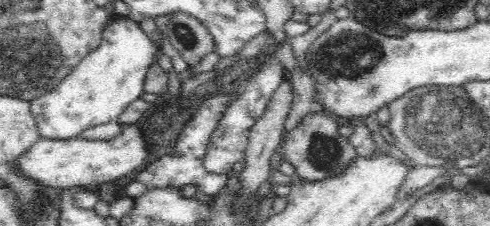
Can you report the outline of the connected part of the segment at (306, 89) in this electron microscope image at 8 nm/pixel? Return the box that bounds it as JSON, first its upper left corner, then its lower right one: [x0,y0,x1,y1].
[281,65,321,141]

